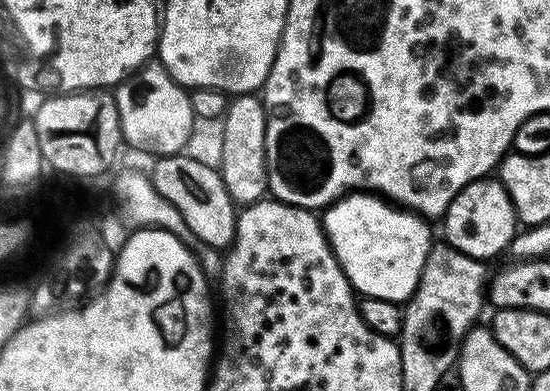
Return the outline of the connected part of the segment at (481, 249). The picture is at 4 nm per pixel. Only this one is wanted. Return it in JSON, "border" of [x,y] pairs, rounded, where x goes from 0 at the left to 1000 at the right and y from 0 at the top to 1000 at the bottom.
{"border":[[[876,455],[851,471],[820,517],[805,555],[807,573],[807,611],[822,634],[884,670],[895,668],[895,655],[916,647],[944,591],[940,542],[904,455]]]}

